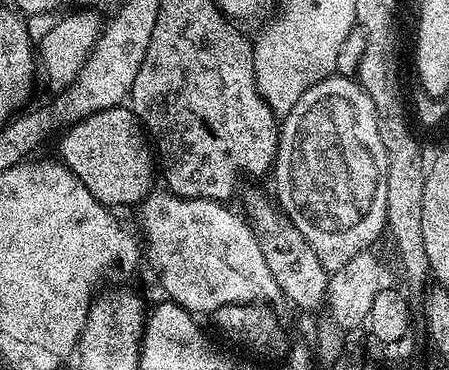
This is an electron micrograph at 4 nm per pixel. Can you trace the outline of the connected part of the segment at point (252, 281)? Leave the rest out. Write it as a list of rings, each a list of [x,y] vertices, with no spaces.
[[[165,189],[149,194],[139,210],[147,263],[149,259],[162,289],[169,294],[166,296],[185,311],[209,317],[227,305],[273,305],[282,298],[244,214],[236,215],[229,205],[215,199],[184,199]]]

